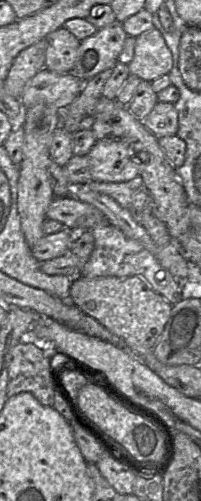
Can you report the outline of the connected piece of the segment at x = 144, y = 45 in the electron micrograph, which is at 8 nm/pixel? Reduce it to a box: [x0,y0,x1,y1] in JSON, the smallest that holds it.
[128,27,172,82]

